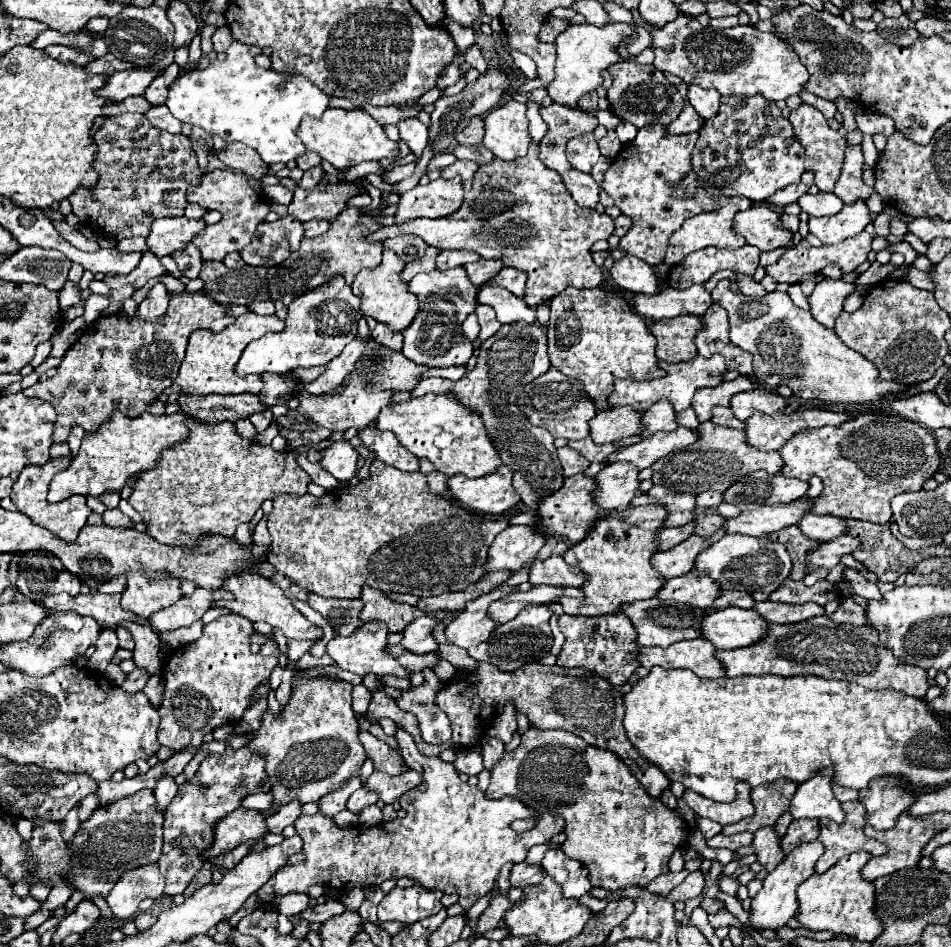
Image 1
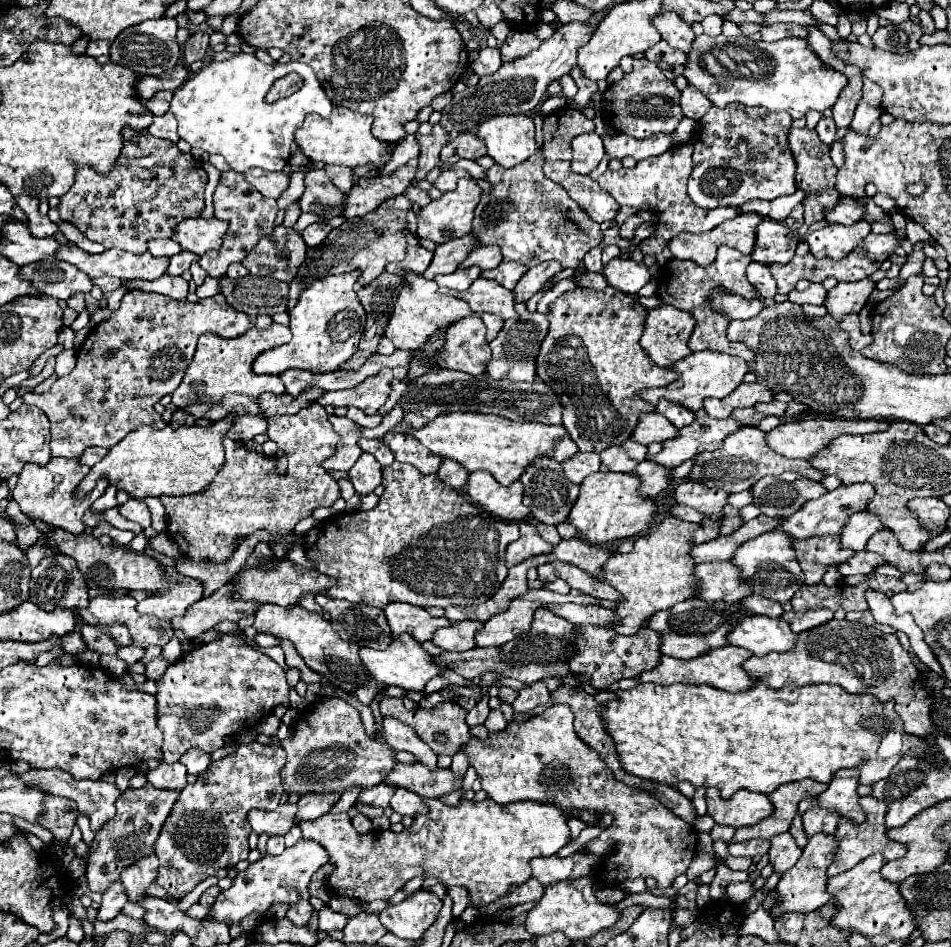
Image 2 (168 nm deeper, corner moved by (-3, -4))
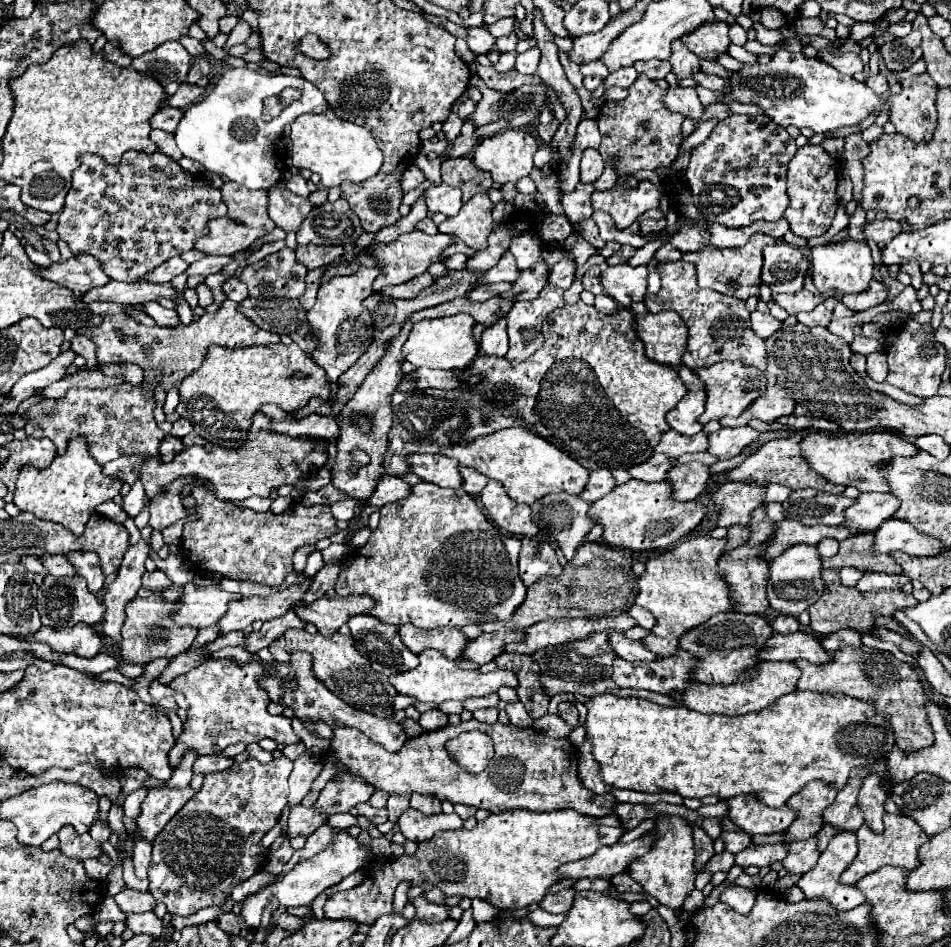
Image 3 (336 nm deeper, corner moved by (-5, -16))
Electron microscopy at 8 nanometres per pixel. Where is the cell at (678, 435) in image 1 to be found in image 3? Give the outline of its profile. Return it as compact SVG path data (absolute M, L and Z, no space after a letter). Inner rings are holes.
M745 426L745 428L721 428L719 432L709 434L709 452L717 456L719 460L735 458L741 454L745 446L755 442L759 438L759 432Z

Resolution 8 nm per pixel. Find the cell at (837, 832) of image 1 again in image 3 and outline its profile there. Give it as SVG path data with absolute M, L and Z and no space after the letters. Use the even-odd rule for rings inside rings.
M885 814L883 824L885 824L883 834L871 832L871 828L867 828L867 824L863 824L859 828L859 832L857 832L859 854L851 862L851 866L841 874L843 884L857 884L863 876L879 870L881 866L899 866L899 868L907 868L907 870L913 870L919 866L919 848L923 842L929 840L929 836L923 830L919 830L919 824L915 824L915 820L911 820L907 816L895 816L895 814Z

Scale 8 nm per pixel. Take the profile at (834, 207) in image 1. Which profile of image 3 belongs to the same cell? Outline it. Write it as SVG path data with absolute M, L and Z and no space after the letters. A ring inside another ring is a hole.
M875 220L865 224L865 236L873 242L891 242L901 232L901 224L895 220Z

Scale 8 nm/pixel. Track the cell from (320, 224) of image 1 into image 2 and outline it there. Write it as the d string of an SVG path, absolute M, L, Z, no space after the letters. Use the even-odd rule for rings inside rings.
M311 224L311 226L307 226L301 232L301 236L303 236L303 240L305 240L307 246L315 248L315 246L319 246L327 238L329 232L331 232L331 226L327 226L327 224Z

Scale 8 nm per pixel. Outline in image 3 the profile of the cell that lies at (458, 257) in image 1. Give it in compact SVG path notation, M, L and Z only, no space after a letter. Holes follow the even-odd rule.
M505 252L503 258L495 268L485 272L483 284L493 284L493 282L515 282L519 278L519 268L515 264L515 256L511 252Z

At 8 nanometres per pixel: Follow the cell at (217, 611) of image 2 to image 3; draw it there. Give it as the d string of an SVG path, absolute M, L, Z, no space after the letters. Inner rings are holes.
M311 580L293 584L267 598L253 596L253 598L243 598L243 600L231 602L227 614L219 620L219 628L223 630L223 634L227 634L231 630L243 630L243 628L251 626L255 620L267 622L267 620L279 618L279 616L287 614L303 598L303 594L309 590L309 586L311 586Z

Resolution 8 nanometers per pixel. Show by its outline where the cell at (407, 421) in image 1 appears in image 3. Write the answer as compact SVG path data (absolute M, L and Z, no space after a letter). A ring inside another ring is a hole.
M505 428L489 436L481 436L465 446L443 448L441 454L455 458L461 466L471 466L479 470L487 478L499 480L515 502L521 502L527 506L555 492L567 492L567 494L579 496L589 476L589 470L583 468L579 462L575 462L561 450L557 450L553 444L549 444L541 436L535 436L523 428Z

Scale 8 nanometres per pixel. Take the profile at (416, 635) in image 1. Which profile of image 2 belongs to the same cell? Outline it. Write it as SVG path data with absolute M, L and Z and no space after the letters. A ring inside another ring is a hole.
M455 622L451 626L445 626L445 628L439 628L431 642L441 648L441 650L457 650L457 652L463 652L463 650L471 650L475 648L475 632L481 628L483 624L481 622Z

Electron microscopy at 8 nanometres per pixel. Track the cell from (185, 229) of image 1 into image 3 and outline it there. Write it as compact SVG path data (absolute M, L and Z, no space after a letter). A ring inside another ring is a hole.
M227 216L213 218L209 222L211 234L197 240L195 248L205 254L235 254L241 250L247 250L257 238L263 238L267 230L263 228L247 228L245 224L239 224Z

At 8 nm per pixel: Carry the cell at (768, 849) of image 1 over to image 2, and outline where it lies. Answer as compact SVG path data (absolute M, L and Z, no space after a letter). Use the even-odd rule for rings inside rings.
M789 832L781 834L781 836L773 836L771 842L771 850L769 850L769 860L773 864L773 870L783 874L789 868L795 866L795 862L801 856L801 848L795 844L795 840L791 838Z

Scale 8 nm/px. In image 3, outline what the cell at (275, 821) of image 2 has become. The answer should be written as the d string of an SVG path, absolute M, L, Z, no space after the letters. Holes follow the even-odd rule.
M297 804L291 808L287 834L289 834L289 838L311 836L311 832L315 832L315 828L323 826L325 822L327 822L327 816L323 816L323 812L315 812L313 806L305 808L303 804Z

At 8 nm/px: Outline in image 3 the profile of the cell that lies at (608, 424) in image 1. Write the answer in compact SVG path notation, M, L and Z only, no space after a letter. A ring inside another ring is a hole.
M669 430L661 436L661 442L655 446L655 452L663 452L669 458L679 458L681 454L687 454L687 452L703 452L709 448L707 436L709 434L703 430L695 436L683 436L675 430Z

